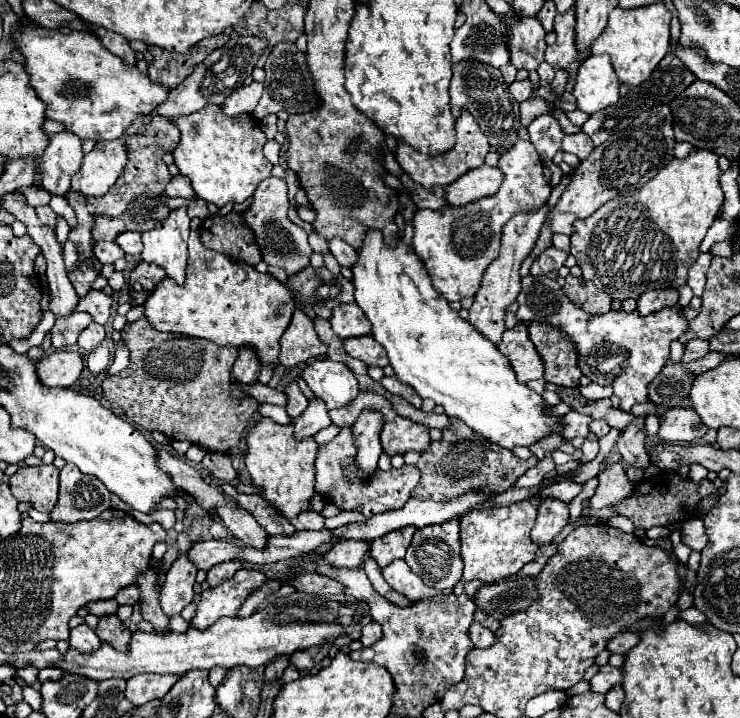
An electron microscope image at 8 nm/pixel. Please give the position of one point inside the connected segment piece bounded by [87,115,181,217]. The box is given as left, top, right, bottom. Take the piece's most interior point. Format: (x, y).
(145, 173)

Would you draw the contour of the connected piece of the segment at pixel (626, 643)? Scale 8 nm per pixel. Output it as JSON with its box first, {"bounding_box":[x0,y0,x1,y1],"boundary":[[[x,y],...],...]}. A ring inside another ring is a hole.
{"bounding_box":[607,631,639,655],"boundary":[[[633,631],[617,633],[615,637],[609,639],[607,651],[609,651],[609,653],[621,653],[621,655],[625,655],[631,647],[637,645],[637,639],[639,639],[639,637],[637,637],[637,633],[633,633]]]}

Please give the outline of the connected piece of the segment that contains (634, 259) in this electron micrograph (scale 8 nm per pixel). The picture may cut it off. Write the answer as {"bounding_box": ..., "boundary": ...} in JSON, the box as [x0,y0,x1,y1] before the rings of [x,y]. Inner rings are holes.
{"bounding_box":[569,149,723,299],"boundary":[[[691,149],[685,159],[669,161],[641,189],[615,197],[597,213],[575,221],[569,253],[577,259],[583,279],[591,279],[613,299],[637,299],[647,287],[685,285],[699,245],[723,205],[717,159],[713,149]]]}

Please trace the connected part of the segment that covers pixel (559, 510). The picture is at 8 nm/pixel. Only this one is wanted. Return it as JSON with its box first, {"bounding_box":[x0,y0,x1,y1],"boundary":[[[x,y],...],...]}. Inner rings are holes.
{"bounding_box":[531,497,569,545],"boundary":[[[547,497],[541,501],[539,505],[539,515],[537,515],[537,523],[531,531],[531,539],[537,545],[549,545],[553,541],[553,537],[567,525],[569,521],[569,507],[567,503],[555,499],[555,497]]]}

